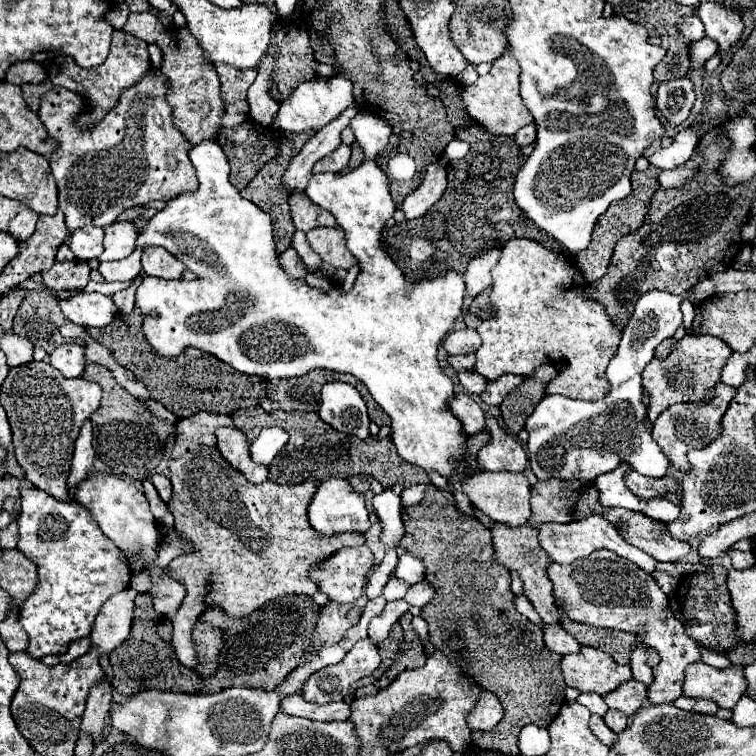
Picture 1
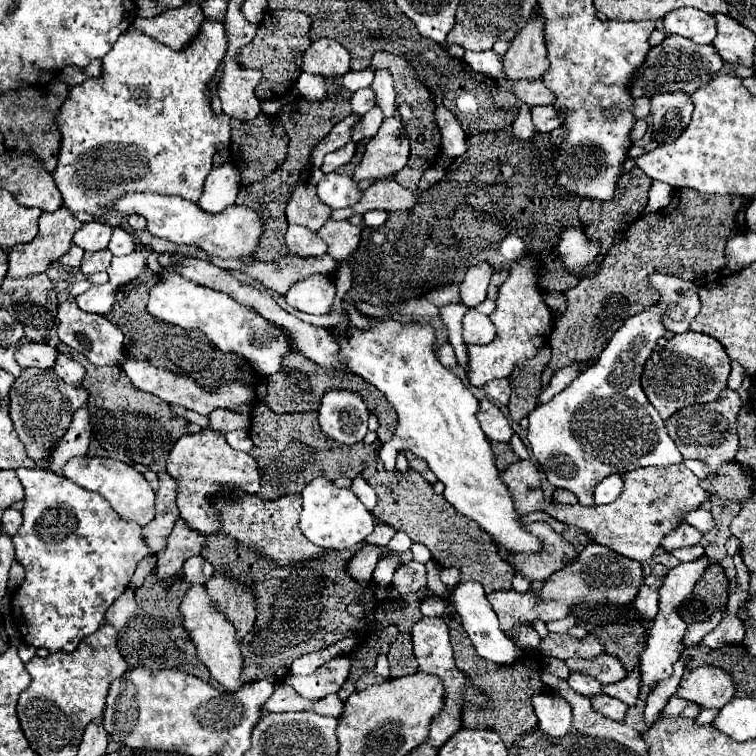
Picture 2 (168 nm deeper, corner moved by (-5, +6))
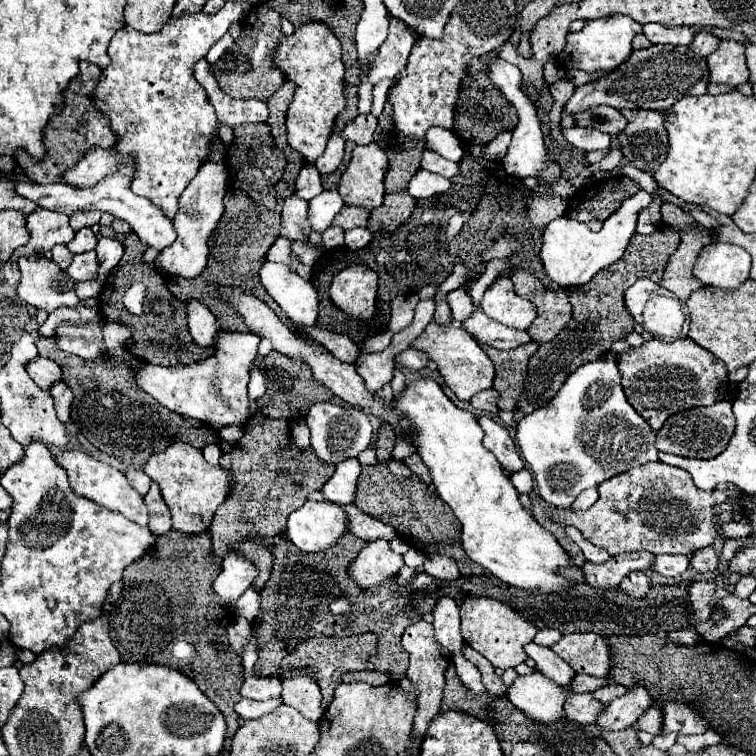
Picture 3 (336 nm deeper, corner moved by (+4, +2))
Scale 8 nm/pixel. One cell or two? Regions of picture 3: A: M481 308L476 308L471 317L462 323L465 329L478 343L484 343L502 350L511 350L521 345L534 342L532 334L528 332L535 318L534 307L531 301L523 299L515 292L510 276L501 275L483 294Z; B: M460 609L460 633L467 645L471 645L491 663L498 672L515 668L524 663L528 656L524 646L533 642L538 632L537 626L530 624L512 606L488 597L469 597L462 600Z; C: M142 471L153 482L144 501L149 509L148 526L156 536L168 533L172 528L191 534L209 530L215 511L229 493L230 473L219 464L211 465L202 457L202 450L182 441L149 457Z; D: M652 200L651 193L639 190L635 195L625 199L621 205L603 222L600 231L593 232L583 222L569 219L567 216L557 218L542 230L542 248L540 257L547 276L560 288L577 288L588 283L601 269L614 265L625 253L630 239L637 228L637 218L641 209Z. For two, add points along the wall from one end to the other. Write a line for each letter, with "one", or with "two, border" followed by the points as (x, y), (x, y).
A: two, border (481, 308), (482, 312), (491, 318), (507, 326), (527, 331)
B: one
C: two, border (153, 483), (157, 486), (169, 511), (172, 527)
D: one

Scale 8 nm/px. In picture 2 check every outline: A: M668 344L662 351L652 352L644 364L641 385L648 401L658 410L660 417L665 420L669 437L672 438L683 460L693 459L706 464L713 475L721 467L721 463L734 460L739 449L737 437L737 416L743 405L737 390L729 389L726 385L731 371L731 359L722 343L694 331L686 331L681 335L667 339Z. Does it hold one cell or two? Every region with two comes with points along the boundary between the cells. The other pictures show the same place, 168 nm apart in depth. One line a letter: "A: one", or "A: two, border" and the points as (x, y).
A: two, border (727, 386), (713, 400), (689, 404), (679, 408), (665, 420)

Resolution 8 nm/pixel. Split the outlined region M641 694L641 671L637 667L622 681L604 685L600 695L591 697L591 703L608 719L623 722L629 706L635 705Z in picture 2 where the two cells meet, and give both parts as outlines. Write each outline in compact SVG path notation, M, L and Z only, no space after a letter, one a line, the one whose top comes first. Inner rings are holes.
M635 668L628 676L617 683L609 683L602 687L602 693L607 697L621 700L626 705L635 705L641 697L641 671Z
M601 693L596 697L591 697L591 703L596 711L608 717L608 719L616 722L625 721L629 705L626 705L621 700L607 697L607 694Z

